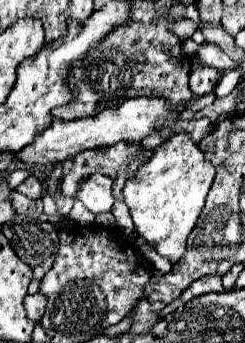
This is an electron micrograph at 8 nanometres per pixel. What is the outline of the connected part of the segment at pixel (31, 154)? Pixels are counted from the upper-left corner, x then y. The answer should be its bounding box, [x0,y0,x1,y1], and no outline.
[16,99,178,165]

